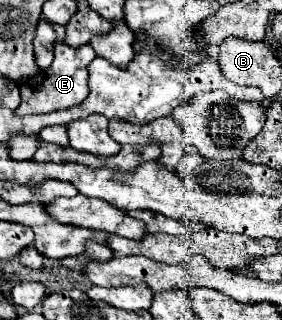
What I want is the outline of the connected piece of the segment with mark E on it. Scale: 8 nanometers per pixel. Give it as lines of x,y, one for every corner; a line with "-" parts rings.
55,43
53,49
53,63
39,73
33,79
27,79
19,85
21,89
21,105
17,107
17,115
29,115
29,113
51,113
57,109
67,109
73,105
79,105
87,95
87,65
97,57
91,45
79,45
79,47
69,47
65,43

